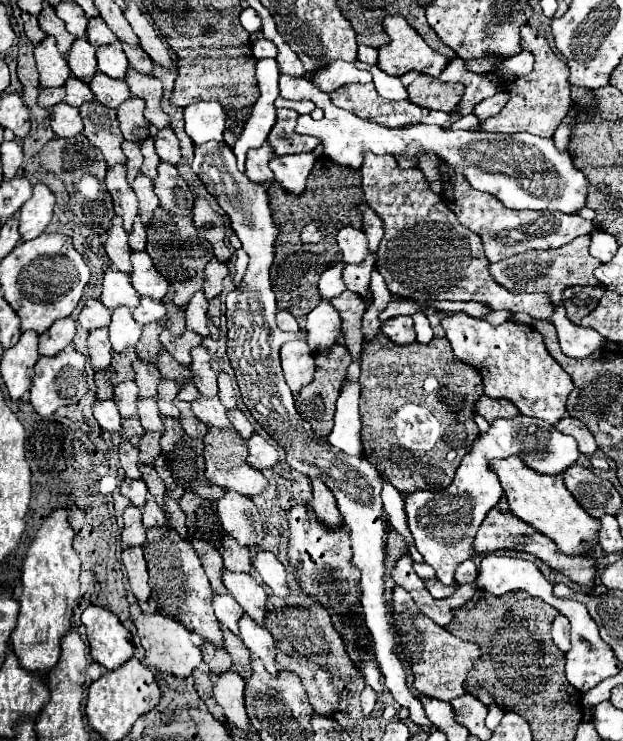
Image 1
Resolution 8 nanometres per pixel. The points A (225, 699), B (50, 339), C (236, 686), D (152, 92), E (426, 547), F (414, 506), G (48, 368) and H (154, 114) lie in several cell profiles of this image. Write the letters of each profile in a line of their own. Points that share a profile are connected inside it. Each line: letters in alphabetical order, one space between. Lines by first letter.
A C
B
D H
E F
G

